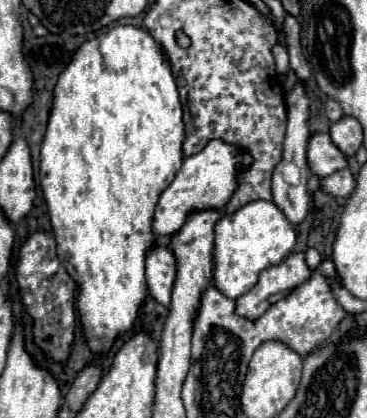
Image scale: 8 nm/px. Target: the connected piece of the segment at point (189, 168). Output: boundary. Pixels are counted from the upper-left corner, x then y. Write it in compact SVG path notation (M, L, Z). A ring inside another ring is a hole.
M210 141L198 155L186 157L182 163L182 169L174 177L174 181L164 189L156 203L152 231L154 235L172 235L176 233L186 215L190 215L196 209L220 209L228 203L232 193L236 191L236 173L238 165L248 167L252 163L252 157L244 151L238 151L236 147L224 143L224 141Z

